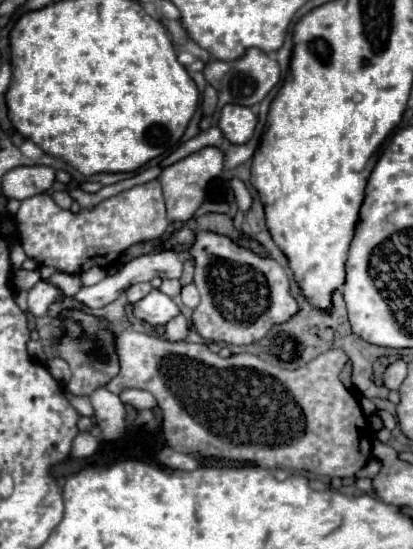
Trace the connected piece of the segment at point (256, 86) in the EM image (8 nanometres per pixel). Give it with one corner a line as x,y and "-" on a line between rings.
250,48
240,60
208,62
204,68
204,76
218,90
218,108
222,108
226,104
254,106
254,104
260,104
262,98
280,82
280,66
274,60
274,56
270,56
258,48

